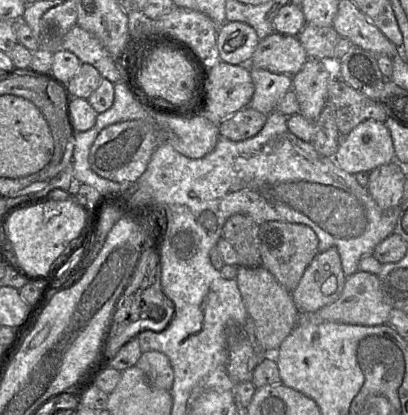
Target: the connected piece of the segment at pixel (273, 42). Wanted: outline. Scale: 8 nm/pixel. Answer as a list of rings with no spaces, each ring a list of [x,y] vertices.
[[[274,32],[259,41],[249,67],[294,76],[307,60],[308,55],[297,36]]]

